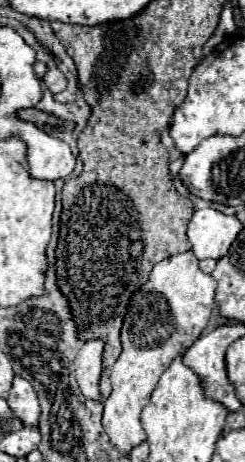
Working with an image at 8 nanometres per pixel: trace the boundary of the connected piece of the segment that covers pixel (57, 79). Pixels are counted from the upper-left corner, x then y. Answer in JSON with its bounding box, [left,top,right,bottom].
[43,67,67,95]

